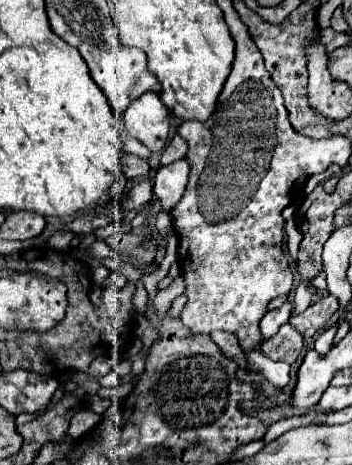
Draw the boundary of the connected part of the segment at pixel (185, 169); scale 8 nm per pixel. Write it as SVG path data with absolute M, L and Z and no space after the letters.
M184 158L176 160L168 166L160 166L156 170L154 194L158 196L158 200L166 212L170 212L170 208L182 198L182 192L188 182L188 172L190 172L190 166Z

